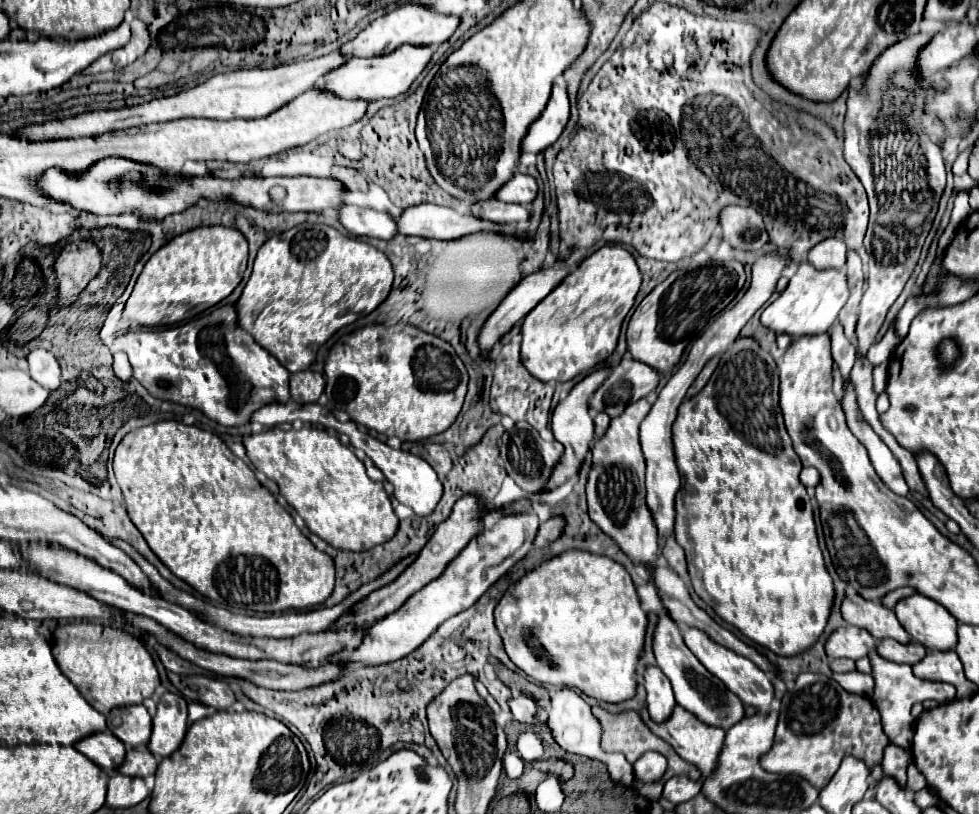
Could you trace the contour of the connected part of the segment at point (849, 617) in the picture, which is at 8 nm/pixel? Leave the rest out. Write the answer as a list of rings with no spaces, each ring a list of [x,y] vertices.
[[[847,596],[841,604],[841,612],[849,624],[869,630],[871,636],[877,640],[893,638],[901,644],[913,642],[913,638],[909,634],[905,634],[905,628],[899,624],[895,612],[885,608],[879,600],[865,600],[861,596]]]

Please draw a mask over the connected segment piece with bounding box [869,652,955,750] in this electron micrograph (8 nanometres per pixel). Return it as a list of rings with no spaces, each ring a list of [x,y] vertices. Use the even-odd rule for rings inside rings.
[[[873,652],[871,656],[871,664],[873,664],[873,678],[875,678],[875,692],[873,692],[873,704],[877,706],[877,710],[881,712],[881,722],[883,722],[883,730],[889,736],[891,744],[907,750],[911,740],[913,740],[913,718],[911,718],[911,706],[915,702],[923,702],[923,700],[937,700],[937,702],[949,702],[955,698],[955,688],[953,684],[937,684],[937,682],[929,682],[929,680],[921,680],[917,676],[913,676],[911,666],[907,664],[893,664],[885,658],[881,658],[877,652]]]

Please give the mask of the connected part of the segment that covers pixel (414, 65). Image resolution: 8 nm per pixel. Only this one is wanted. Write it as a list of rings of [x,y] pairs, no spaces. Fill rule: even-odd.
[[[401,46],[391,54],[373,56],[373,58],[351,58],[349,64],[335,68],[329,76],[323,76],[323,82],[317,88],[329,88],[337,92],[343,100],[379,100],[379,98],[397,98],[409,90],[413,80],[423,72],[431,58],[433,50],[427,46]]]

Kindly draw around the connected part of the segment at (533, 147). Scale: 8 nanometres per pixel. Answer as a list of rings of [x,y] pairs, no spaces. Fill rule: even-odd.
[[[553,86],[551,98],[541,112],[541,116],[529,126],[525,140],[521,142],[521,152],[543,152],[561,136],[569,120],[569,98],[565,86]]]

